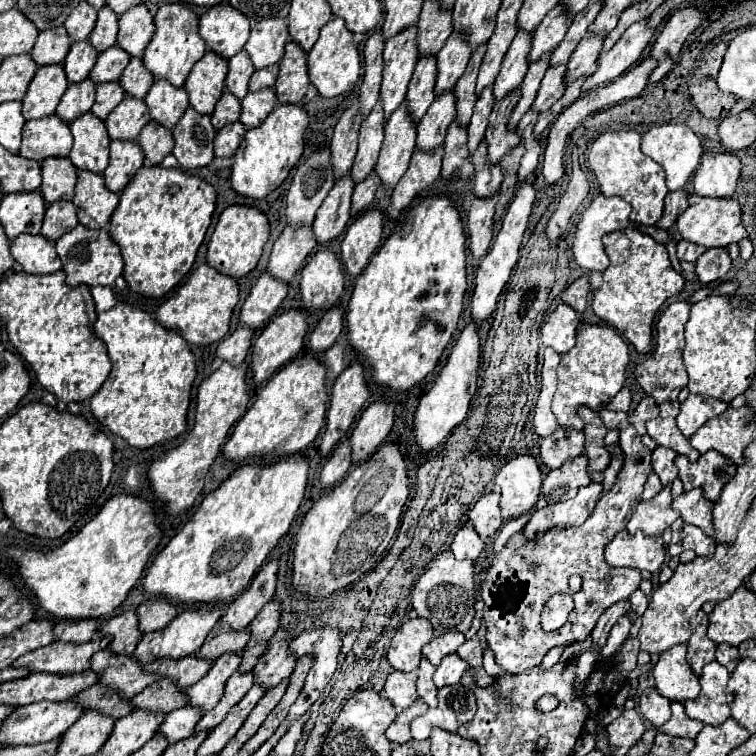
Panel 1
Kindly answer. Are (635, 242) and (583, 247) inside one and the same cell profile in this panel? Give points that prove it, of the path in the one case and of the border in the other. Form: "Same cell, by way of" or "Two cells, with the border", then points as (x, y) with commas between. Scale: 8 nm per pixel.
Two cells, with the border (604, 272), (610, 264), (610, 258), (605, 252), (603, 238), (610, 233), (634, 228), (640, 233), (650, 235), (658, 243), (665, 244)

